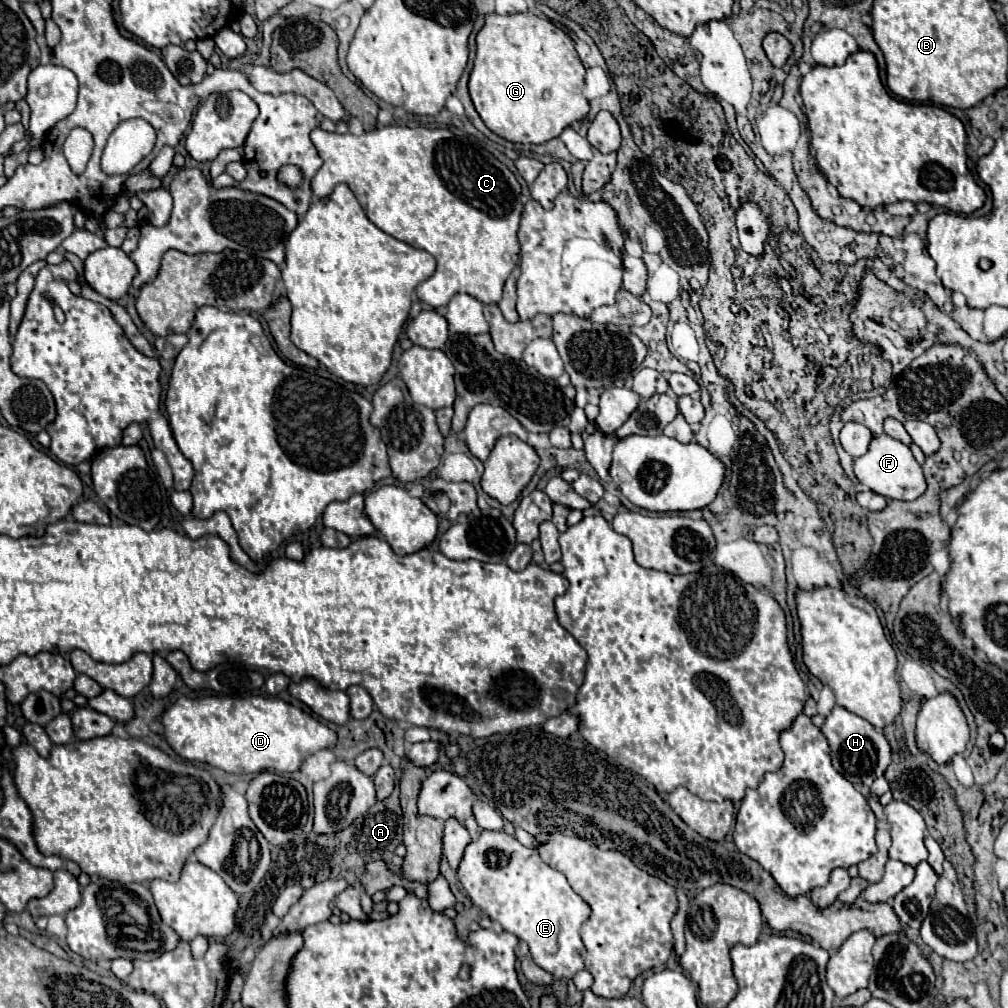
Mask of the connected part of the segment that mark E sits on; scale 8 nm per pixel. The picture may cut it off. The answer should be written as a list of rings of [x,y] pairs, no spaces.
[[[483,830],[477,840],[467,844],[457,868],[457,882],[485,916],[499,922],[505,932],[529,944],[531,956],[539,968],[551,972],[559,980],[569,980],[583,970],[585,944],[579,930],[591,910],[587,902],[573,892],[567,878],[547,866],[535,850],[523,846],[505,832]]]

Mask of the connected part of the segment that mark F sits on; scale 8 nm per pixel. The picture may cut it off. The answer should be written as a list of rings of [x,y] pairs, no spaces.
[[[883,434],[875,436],[869,442],[867,454],[855,458],[853,462],[855,476],[861,484],[871,488],[875,494],[883,498],[893,498],[893,500],[915,500],[925,492],[925,478],[921,466],[915,462],[909,446],[901,444],[899,440]]]

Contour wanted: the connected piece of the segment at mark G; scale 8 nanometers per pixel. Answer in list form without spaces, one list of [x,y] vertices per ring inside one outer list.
[[[533,12],[527,14],[489,14],[485,26],[477,34],[477,54],[469,78],[469,92],[481,120],[489,130],[509,142],[543,144],[557,138],[563,128],[583,120],[589,112],[589,102],[583,96],[585,68],[561,28]]]

